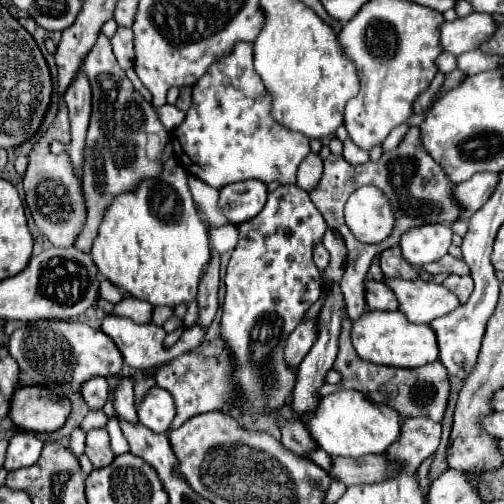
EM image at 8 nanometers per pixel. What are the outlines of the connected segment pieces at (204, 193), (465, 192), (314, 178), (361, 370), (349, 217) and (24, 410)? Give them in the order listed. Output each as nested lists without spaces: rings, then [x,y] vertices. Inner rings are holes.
[[[188,175],[188,187],[190,187],[190,193],[192,193],[194,201],[200,205],[200,209],[206,215],[206,221],[210,225],[224,225],[224,223],[228,223],[222,217],[222,213],[218,213],[218,207],[216,207],[216,203],[218,203],[218,189],[206,185],[202,179],[192,177],[192,175]]]
[[[476,173],[472,179],[454,187],[454,197],[468,213],[476,213],[492,197],[498,181],[500,173]]]
[[[310,153],[302,161],[302,165],[298,167],[298,183],[296,185],[300,189],[304,189],[306,193],[310,193],[310,191],[314,191],[318,187],[320,177],[322,177],[322,159],[320,159],[320,155]]]
[[[346,317],[342,321],[342,331],[338,339],[338,357],[334,363],[334,369],[342,373],[342,387],[354,389],[364,393],[374,403],[382,403],[400,413],[400,417],[428,417],[430,421],[440,423],[444,419],[448,397],[450,397],[450,379],[448,371],[440,361],[434,361],[430,365],[418,367],[418,369],[394,369],[394,367],[382,367],[382,365],[370,365],[362,361],[352,347],[350,337],[352,321]]]
[[[366,185],[350,195],[346,203],[346,225],[362,243],[380,243],[394,229],[394,211],[390,201],[374,185]]]
[[[20,387],[10,401],[8,417],[22,429],[34,433],[56,431],[70,415],[70,401],[40,387]]]

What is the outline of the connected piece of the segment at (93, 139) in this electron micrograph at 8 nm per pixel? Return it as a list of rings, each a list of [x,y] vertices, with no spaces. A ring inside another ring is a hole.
[[[106,35],[98,37],[90,53],[86,55],[82,69],[88,73],[92,85],[92,117],[88,125],[82,167],[82,187],[88,209],[88,221],[86,229],[82,231],[82,237],[74,243],[74,247],[88,253],[110,203],[118,195],[134,191],[144,179],[156,179],[158,175],[162,175],[162,161],[154,161],[148,157],[146,143],[150,135],[156,135],[160,139],[160,145],[164,147],[168,141],[168,131],[160,123],[154,107],[148,101],[144,101],[144,97],[134,89],[126,73],[120,69],[112,53],[110,39]]]

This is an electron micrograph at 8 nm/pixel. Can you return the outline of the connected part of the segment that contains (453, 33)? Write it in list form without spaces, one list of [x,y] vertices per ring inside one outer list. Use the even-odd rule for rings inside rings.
[[[470,13],[468,17],[446,21],[442,25],[442,47],[452,55],[478,49],[498,29],[496,21],[488,13]]]

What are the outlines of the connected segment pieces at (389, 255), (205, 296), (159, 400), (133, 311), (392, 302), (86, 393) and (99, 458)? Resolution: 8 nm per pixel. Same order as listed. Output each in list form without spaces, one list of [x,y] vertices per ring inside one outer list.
[[[388,249],[382,253],[382,271],[386,277],[400,277],[400,279],[408,279],[408,281],[416,281],[420,279],[420,273],[414,265],[410,265],[406,259],[396,259],[400,255],[398,249]]]
[[[212,251],[210,265],[202,277],[202,285],[198,291],[198,321],[196,325],[208,329],[216,311],[218,311],[218,267],[220,267],[220,253]]]
[[[158,385],[150,389],[150,393],[144,397],[144,401],[138,407],[138,419],[142,421],[144,427],[148,427],[154,433],[170,431],[174,415],[176,407],[172,395]]]
[[[123,294],[121,301],[114,306],[111,313],[118,317],[130,318],[138,324],[144,324],[151,321],[153,309],[150,303]]]
[[[366,281],[366,303],[372,311],[396,311],[400,307],[394,291],[386,283]]]
[[[94,377],[82,387],[82,397],[86,399],[90,409],[102,409],[108,395],[110,395],[110,387],[102,377]]]
[[[92,429],[86,435],[86,451],[88,459],[94,467],[106,467],[114,461],[114,453],[110,449],[108,431],[106,429]]]

